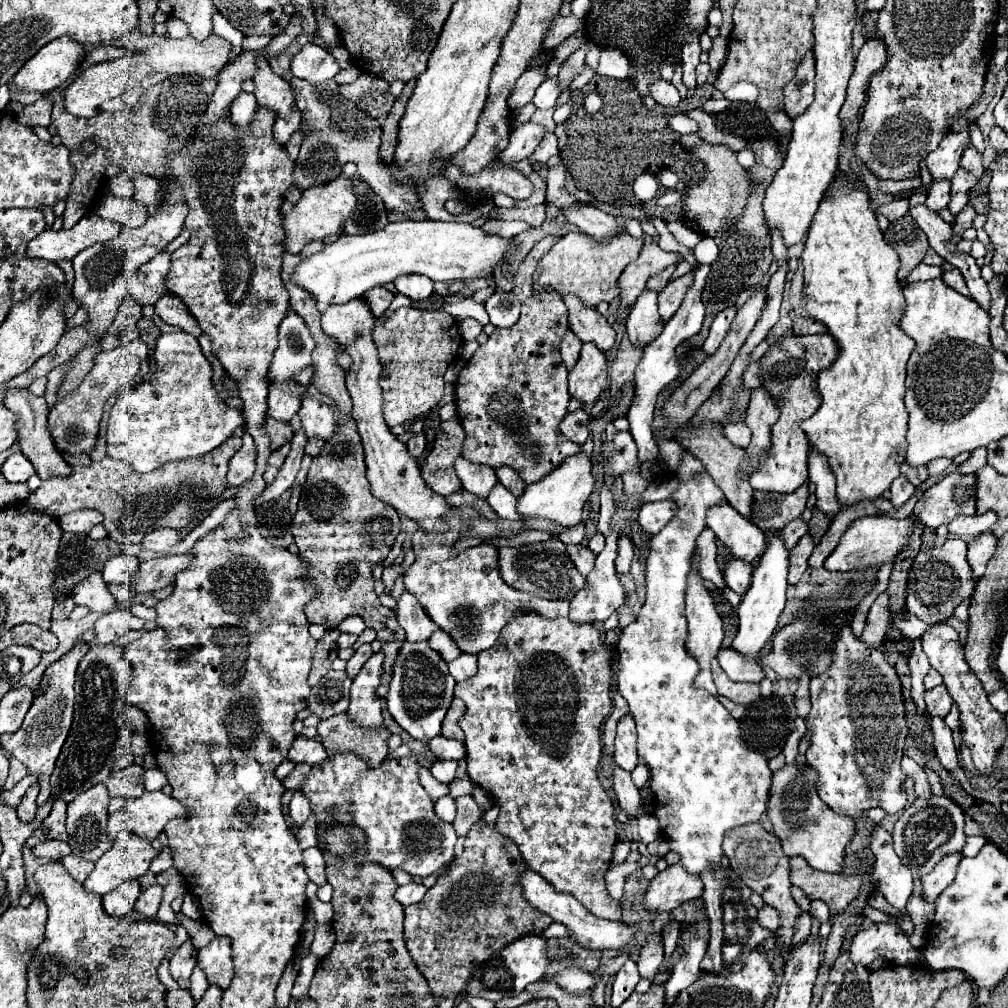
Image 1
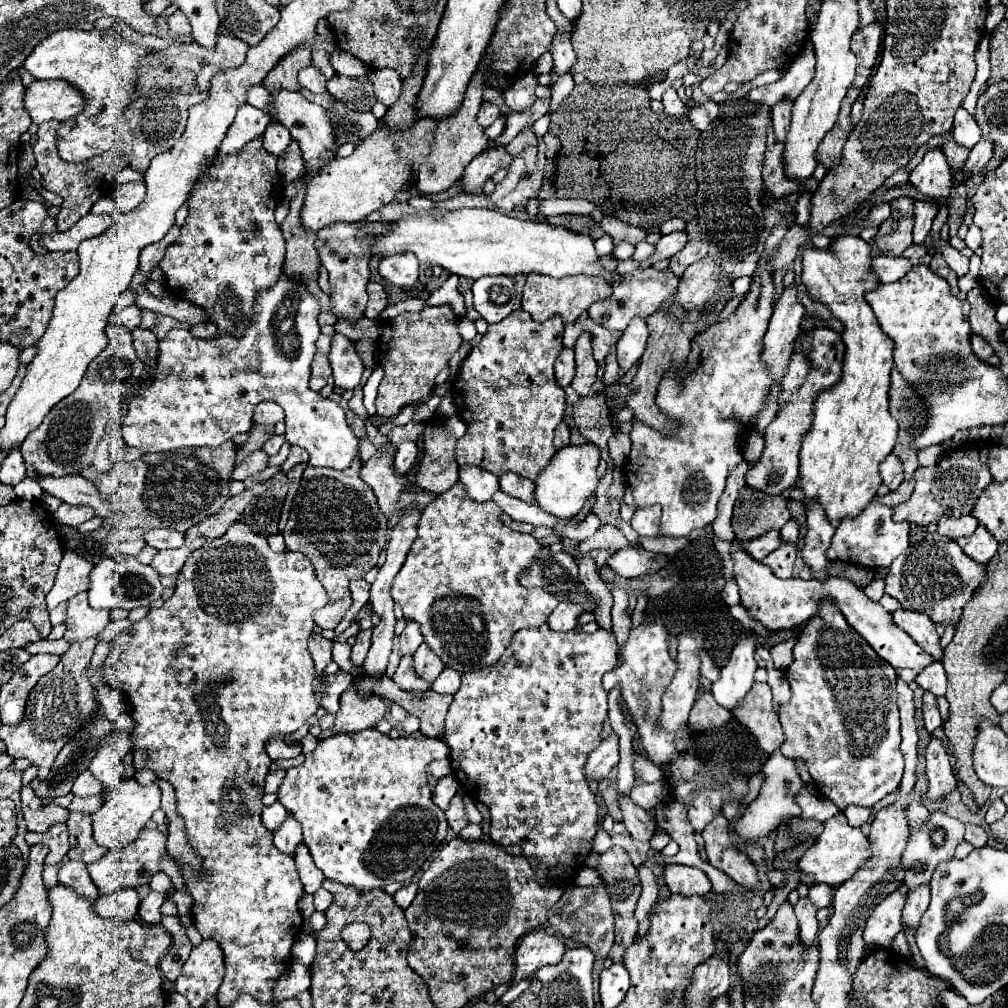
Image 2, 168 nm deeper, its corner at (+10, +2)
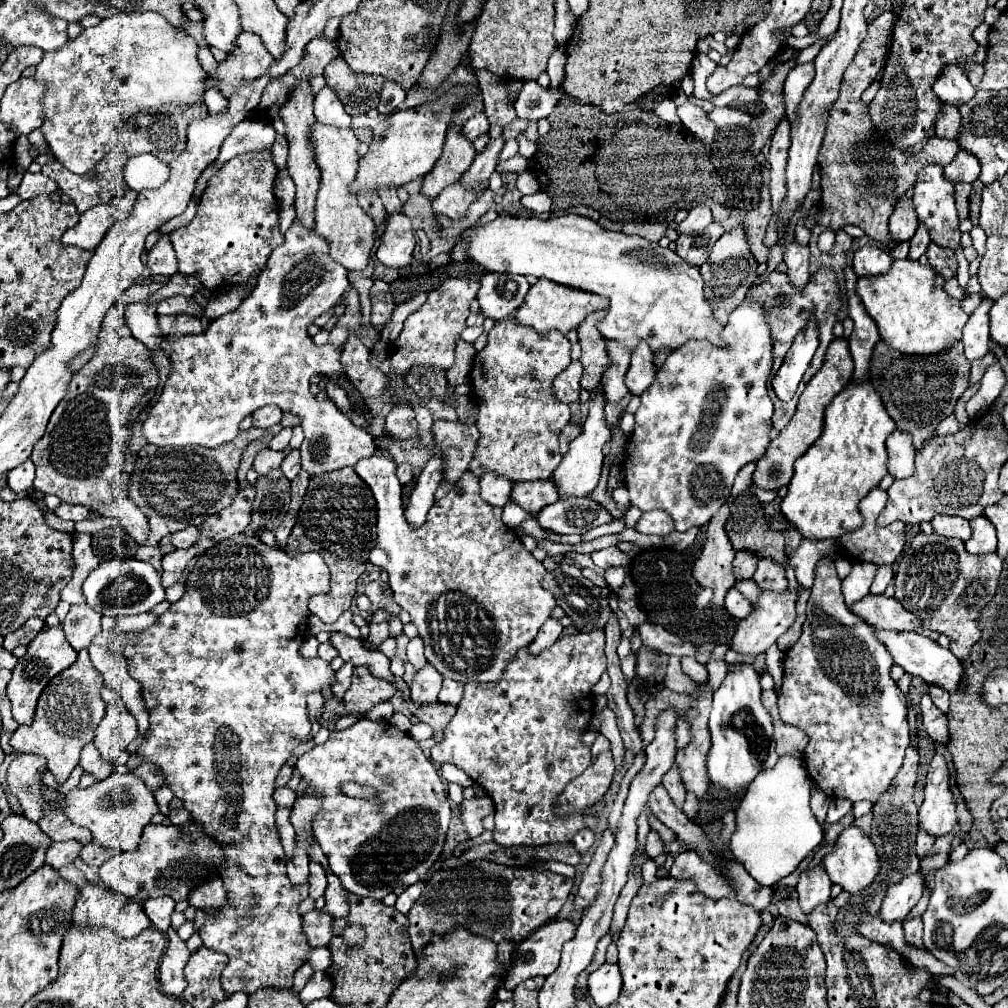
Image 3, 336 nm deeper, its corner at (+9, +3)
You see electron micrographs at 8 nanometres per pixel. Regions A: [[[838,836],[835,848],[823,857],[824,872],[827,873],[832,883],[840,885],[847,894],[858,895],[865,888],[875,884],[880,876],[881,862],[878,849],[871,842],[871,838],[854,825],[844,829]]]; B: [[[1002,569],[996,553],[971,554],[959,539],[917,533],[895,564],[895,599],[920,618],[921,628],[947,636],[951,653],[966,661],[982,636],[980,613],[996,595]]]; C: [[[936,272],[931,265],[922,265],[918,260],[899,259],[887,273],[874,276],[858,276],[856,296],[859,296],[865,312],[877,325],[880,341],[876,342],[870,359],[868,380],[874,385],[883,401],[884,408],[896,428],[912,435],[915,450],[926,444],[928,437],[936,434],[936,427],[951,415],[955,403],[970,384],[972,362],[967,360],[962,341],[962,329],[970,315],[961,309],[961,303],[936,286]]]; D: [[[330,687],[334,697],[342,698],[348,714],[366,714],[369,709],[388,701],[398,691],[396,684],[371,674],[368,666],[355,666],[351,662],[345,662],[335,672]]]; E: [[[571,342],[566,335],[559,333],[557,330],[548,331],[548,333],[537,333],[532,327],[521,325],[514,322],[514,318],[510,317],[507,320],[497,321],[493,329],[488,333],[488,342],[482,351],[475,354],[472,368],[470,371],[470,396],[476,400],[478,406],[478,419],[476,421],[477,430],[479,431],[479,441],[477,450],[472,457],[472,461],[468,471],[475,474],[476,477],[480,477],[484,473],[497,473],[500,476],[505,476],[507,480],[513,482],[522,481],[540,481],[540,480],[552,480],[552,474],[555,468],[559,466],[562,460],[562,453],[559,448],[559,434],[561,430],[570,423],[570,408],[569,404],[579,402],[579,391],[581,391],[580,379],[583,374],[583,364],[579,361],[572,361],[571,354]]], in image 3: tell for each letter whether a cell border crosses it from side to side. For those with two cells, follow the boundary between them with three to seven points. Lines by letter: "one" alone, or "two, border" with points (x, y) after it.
A: one
B: one
C: two, border (880, 340), (901, 352), (920, 355), (939, 352), (956, 340), (961, 340)
D: two, border (355, 666), (352, 669), (348, 686), (342, 698)
E: two, border (572, 361), (554, 377), (551, 385), (552, 393), (559, 400), (568, 404)

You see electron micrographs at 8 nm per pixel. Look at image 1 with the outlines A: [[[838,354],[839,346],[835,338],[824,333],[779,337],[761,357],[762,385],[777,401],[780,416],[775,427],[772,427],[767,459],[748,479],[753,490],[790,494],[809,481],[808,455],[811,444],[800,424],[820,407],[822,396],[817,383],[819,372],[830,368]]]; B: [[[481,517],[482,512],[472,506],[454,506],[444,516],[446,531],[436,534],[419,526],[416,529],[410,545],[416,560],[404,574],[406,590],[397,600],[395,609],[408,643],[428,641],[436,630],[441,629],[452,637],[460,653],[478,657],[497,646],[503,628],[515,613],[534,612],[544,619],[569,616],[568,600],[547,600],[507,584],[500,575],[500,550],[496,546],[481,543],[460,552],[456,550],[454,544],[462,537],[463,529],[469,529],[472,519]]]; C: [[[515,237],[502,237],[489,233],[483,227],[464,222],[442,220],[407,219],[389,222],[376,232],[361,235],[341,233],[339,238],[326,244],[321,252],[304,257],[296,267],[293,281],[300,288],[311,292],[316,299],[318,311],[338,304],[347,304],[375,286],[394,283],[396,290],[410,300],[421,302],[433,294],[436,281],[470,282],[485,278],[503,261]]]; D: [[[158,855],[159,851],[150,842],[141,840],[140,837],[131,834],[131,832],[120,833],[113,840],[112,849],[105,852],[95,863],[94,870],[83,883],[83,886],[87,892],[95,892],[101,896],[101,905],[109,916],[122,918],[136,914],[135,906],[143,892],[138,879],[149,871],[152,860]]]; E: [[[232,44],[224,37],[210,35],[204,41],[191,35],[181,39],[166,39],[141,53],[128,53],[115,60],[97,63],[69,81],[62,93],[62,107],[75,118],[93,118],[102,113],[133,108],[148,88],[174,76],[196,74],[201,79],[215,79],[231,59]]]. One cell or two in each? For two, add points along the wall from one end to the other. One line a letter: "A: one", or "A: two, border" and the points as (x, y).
A: one
B: two, border (405, 591), (409, 591), (416, 598), (425, 614), (439, 628)
C: two, border (394, 282), (399, 275), (405, 273), (426, 275), (433, 282)
D: two, border (137, 880), (134, 878), (126, 879), (114, 889), (101, 896)
E: one

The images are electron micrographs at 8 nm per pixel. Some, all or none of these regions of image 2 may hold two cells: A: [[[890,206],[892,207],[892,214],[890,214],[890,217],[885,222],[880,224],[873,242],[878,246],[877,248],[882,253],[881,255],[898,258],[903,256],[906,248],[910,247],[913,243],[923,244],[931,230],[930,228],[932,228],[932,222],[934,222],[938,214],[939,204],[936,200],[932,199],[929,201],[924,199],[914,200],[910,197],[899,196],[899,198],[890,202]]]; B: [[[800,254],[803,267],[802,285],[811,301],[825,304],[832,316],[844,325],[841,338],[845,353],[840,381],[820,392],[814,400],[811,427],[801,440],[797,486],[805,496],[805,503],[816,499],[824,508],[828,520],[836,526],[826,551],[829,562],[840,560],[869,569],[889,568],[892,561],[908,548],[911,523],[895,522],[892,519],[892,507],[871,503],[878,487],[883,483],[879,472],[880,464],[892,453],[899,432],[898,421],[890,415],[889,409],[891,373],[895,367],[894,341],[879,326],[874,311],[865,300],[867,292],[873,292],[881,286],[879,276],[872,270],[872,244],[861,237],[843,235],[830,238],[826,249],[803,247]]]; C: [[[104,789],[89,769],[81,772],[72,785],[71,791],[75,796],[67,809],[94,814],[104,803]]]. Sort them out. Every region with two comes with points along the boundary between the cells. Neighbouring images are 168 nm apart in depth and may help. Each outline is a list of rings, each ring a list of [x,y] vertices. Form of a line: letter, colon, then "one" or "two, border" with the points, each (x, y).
A: two, border (915, 200), (912, 209), (913, 242)
B: two, border (870, 502), (852, 517), (843, 517), (835, 525)
C: two, border (102, 793), (86, 797), (75, 796)

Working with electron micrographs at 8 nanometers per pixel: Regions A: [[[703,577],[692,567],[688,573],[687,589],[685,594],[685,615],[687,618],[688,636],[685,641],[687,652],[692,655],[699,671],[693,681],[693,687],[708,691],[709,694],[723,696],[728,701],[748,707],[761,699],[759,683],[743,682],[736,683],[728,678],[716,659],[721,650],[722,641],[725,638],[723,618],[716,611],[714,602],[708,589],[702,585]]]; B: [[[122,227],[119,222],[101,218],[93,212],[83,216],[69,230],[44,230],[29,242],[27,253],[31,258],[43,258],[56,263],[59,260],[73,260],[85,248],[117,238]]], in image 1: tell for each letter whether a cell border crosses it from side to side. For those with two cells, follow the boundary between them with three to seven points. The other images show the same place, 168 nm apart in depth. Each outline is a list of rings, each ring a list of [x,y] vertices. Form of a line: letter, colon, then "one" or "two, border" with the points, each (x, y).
A: two, border (715, 658), (710, 663), (710, 669), (717, 694)
B: one

